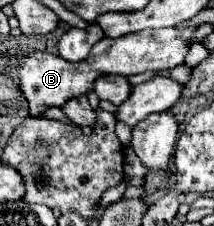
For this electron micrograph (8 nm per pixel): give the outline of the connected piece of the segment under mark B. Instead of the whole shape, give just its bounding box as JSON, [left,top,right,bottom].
[17,25,197,115]

